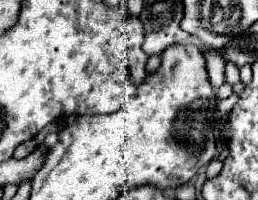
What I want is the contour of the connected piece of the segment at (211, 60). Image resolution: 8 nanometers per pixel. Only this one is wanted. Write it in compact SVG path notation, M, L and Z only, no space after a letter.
M210 50L204 57L209 64L209 80L213 87L219 88L225 82L225 61L218 52Z

